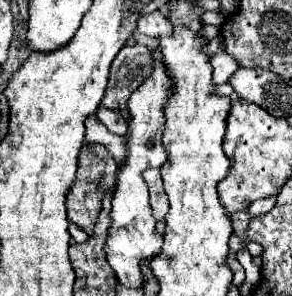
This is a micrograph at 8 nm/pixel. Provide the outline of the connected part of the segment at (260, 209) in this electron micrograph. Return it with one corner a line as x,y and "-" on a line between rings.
266,197
266,199
262,199
262,201
254,201
254,203
248,207
248,213
250,213
252,217
258,217
258,215
266,215
272,207
274,207
274,199

